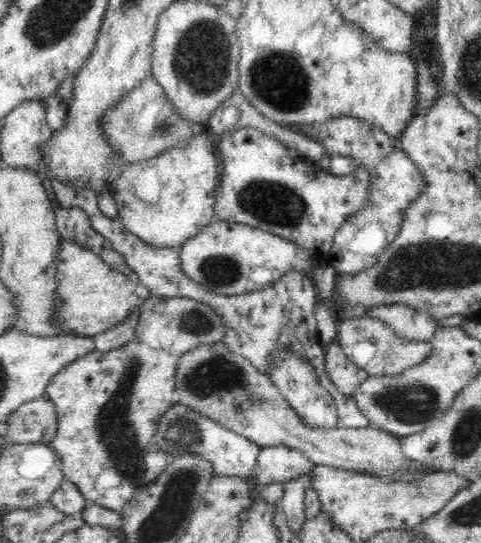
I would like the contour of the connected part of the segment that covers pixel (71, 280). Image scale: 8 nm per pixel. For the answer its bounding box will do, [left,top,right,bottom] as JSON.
[55,239,150,337]

